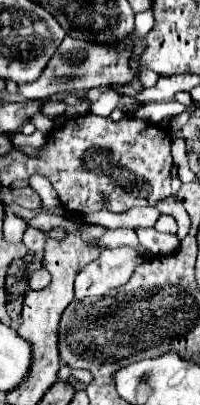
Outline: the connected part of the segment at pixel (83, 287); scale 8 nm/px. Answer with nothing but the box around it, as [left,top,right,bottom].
[74,246,150,298]

